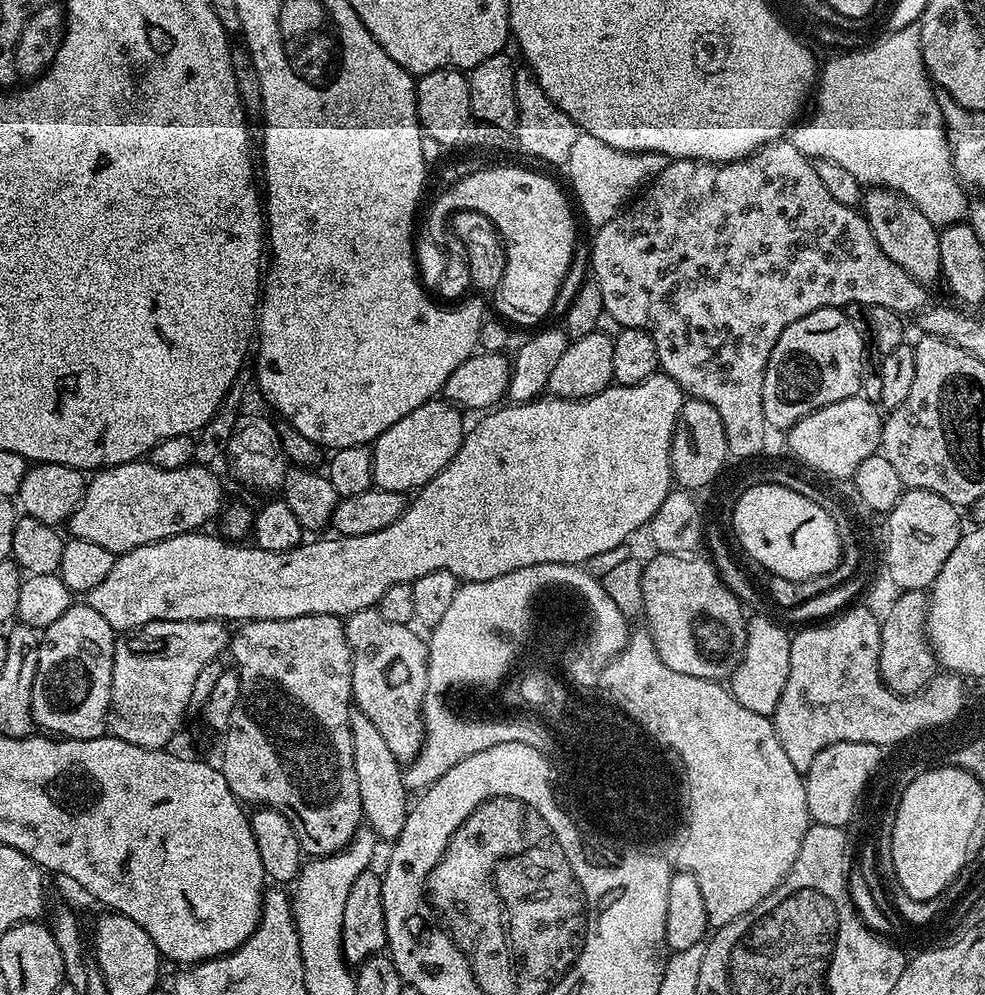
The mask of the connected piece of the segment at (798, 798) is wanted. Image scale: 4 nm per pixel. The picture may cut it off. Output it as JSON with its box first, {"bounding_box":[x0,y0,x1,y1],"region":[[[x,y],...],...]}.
{"bounding_box":[605,631,810,929],"region":[[[633,631],[629,635],[628,642],[631,647],[605,673],[605,684],[612,690],[612,695],[616,696],[617,700],[620,700],[620,703],[624,705],[624,708],[628,712],[632,712],[633,720],[636,718],[643,720],[644,724],[647,724],[647,728],[659,736],[660,740],[668,741],[668,744],[680,748],[684,753],[684,758],[688,761],[689,775],[692,778],[692,814],[688,818],[686,836],[678,838],[672,844],[671,850],[666,852],[666,859],[671,867],[694,874],[694,878],[702,890],[702,898],[706,902],[708,923],[713,929],[718,929],[734,922],[734,918],[742,918],[742,914],[754,910],[754,906],[758,906],[758,902],[762,902],[762,898],[766,898],[766,894],[773,892],[784,881],[786,874],[790,874],[790,866],[794,866],[794,858],[798,858],[798,850],[802,848],[802,838],[810,826],[804,776],[790,762],[790,758],[786,758],[786,750],[782,750],[782,744],[778,742],[778,736],[769,717],[754,714],[754,710],[746,710],[746,706],[742,706],[740,702],[735,700],[731,691],[723,683],[694,678],[690,674],[678,674],[678,670],[670,670],[670,666],[666,666],[666,662],[662,662],[662,658],[658,658],[654,642],[647,631]]]}

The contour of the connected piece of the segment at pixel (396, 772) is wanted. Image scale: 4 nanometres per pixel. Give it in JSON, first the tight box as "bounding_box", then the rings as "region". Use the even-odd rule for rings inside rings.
{"bounding_box":[350,710,410,842],"region":[[[359,710],[353,711],[350,718],[350,738],[354,742],[354,774],[358,774],[358,794],[362,798],[364,820],[381,841],[395,842],[398,834],[402,834],[402,826],[406,826],[410,807],[410,789],[404,782],[402,761],[394,758],[390,745],[383,740],[374,722]]]}

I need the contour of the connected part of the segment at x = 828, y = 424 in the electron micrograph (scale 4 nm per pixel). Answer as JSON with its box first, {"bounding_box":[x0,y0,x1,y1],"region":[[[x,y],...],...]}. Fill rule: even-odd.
{"bounding_box":[787,394,884,478],"region":[[[863,394],[842,398],[842,402],[830,402],[806,414],[794,427],[787,429],[787,451],[796,460],[813,467],[814,470],[820,470],[822,474],[852,478],[855,477],[858,466],[866,462],[866,458],[880,452],[883,429],[884,416],[873,401],[867,400]]]}

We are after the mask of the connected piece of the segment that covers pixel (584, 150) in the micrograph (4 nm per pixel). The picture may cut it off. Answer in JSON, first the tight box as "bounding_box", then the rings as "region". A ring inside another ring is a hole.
{"bounding_box":[566,134,669,226],"region":[[[583,134],[578,138],[578,142],[574,142],[573,148],[570,150],[570,158],[568,159],[566,165],[566,171],[568,171],[568,180],[572,183],[572,188],[576,191],[576,200],[575,203],[578,205],[580,203],[580,208],[584,211],[584,216],[586,219],[592,223],[592,226],[599,226],[605,224],[606,222],[610,222],[614,219],[614,217],[620,215],[621,212],[624,211],[625,208],[628,207],[630,201],[647,185],[649,182],[656,179],[656,176],[659,172],[662,171],[667,164],[669,164],[669,157],[663,156],[662,154],[658,154],[657,152],[627,152],[626,150],[614,150],[614,146],[606,146],[606,142],[599,141],[598,138],[594,138],[593,136],[585,136]]]}

